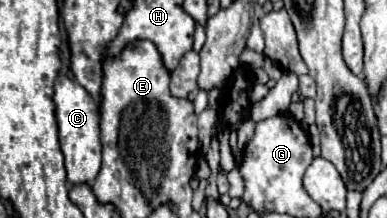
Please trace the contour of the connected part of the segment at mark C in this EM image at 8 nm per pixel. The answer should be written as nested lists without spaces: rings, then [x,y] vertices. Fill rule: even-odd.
[[[59,75],[55,81],[55,119],[61,151],[65,155],[67,179],[75,183],[93,183],[101,169],[101,141],[99,141],[99,105],[97,101],[75,81]]]

